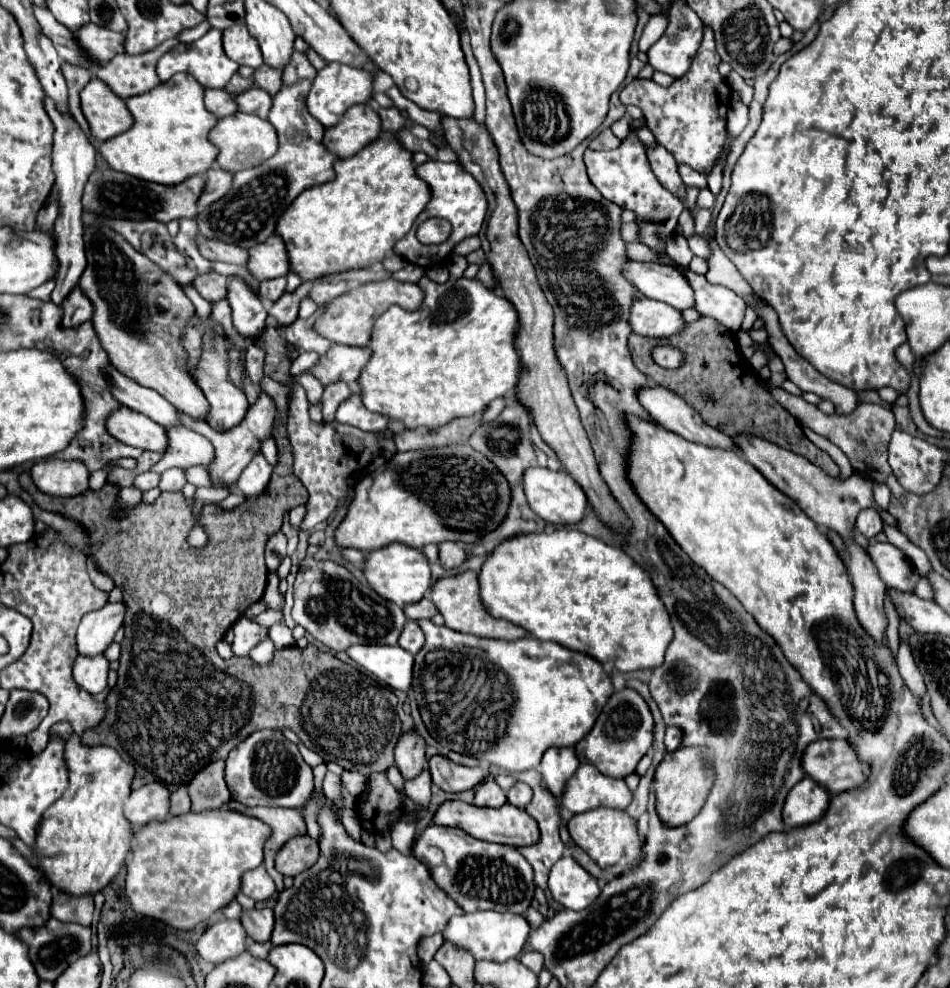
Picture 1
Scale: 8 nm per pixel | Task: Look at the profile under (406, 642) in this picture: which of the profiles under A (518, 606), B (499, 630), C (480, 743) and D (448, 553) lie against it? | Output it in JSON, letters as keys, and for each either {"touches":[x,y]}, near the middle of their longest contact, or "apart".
{"A":"apart","B":"apart","C":{"touches":[423,635]},"D":"apart"}

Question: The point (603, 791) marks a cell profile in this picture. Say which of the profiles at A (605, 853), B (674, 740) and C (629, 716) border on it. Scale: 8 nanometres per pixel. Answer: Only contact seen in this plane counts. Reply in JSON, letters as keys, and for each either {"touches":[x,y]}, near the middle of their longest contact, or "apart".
{"A":{"touches":[597,808]},"B":"apart","C":{"touches":[600,771]}}

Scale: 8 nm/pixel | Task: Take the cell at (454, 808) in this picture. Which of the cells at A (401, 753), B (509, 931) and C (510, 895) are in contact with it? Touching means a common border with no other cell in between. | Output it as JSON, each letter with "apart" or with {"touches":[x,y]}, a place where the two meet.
{"A":"apart","B":"apart","C":{"touches":[474,836]}}

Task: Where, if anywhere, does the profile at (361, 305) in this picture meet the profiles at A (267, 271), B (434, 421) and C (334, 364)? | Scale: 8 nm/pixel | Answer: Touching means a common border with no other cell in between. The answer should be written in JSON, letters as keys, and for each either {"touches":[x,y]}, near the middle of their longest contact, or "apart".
{"A":"apart","B":{"touches":[399,307]},"C":{"touches":[351,345]}}

